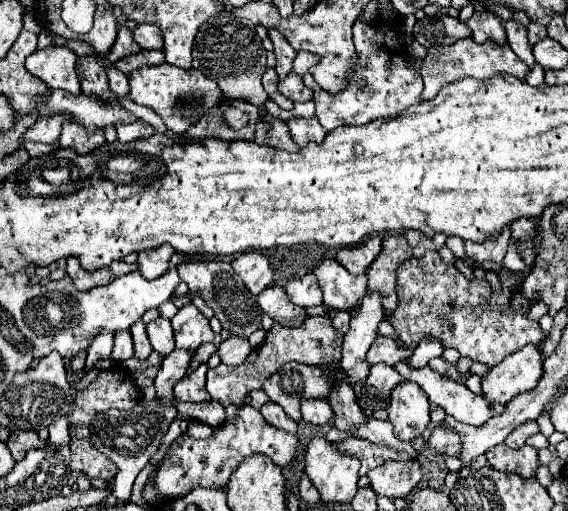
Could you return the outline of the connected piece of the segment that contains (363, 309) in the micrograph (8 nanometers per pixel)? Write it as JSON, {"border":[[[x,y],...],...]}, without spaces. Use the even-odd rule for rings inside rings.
{"border":[[[372,291],[368,299],[362,299],[350,319],[350,329],[344,335],[342,345],[342,369],[350,375],[350,383],[364,381],[370,373],[366,353],[378,337],[378,327],[386,319],[380,293]]]}

